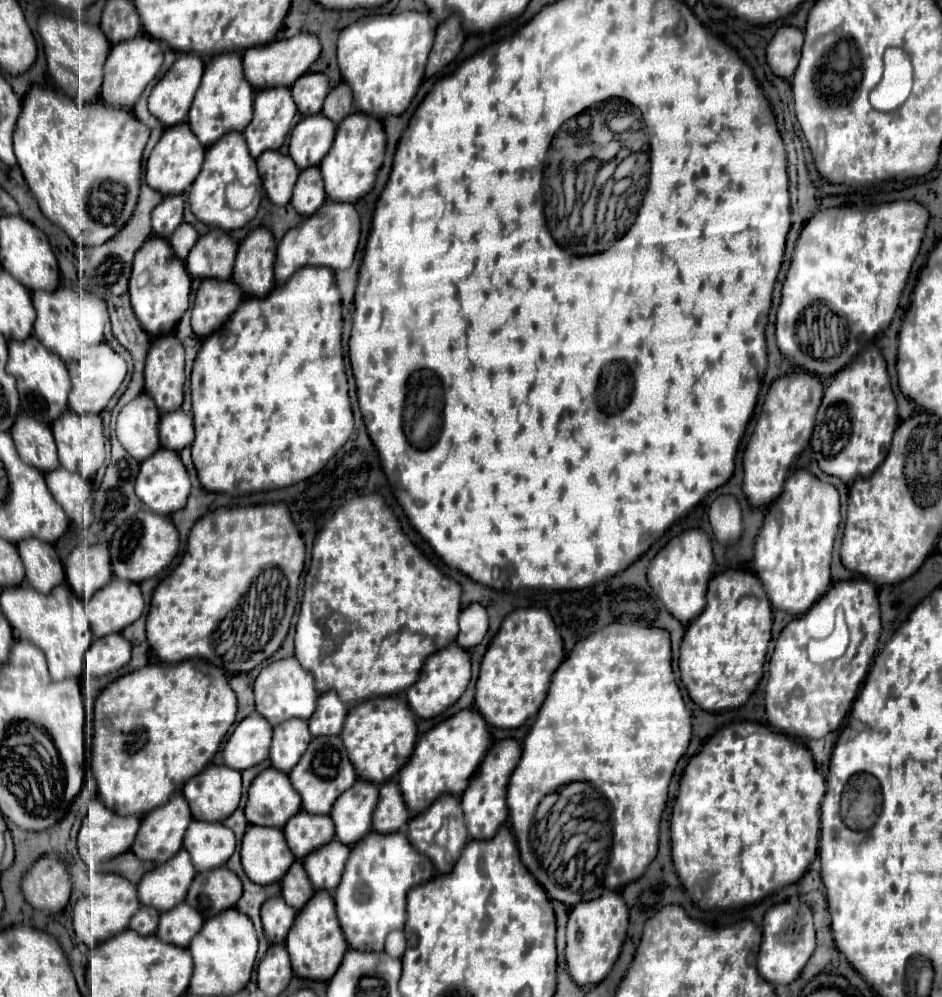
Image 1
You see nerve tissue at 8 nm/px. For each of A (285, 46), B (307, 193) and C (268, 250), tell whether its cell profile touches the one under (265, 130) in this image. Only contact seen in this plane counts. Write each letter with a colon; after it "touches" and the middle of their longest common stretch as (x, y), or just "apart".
A: touches (272, 86)
B: apart
C: apart

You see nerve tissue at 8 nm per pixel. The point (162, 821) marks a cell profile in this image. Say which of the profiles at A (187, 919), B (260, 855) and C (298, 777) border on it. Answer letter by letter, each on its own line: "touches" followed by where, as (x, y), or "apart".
A: apart
B: apart
C: apart

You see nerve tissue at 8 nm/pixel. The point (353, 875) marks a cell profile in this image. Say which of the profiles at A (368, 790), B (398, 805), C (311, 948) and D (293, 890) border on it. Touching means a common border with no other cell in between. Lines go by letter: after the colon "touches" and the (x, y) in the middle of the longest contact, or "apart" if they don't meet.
A: touches (361, 838)
B: touches (388, 832)
C: touches (339, 921)
D: apart

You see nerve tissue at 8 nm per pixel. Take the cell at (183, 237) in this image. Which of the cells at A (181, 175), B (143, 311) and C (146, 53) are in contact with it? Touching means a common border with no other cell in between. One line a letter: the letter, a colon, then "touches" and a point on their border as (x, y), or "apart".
A: apart
B: touches (175, 251)
C: apart

